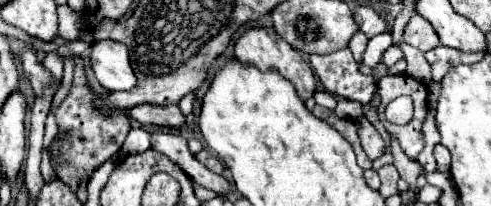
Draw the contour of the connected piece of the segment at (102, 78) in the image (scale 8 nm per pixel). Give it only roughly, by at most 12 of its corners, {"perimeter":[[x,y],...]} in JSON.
{"perimeter":[[100,40],[92,68],[108,92],[130,90],[136,76],[128,48]]}

